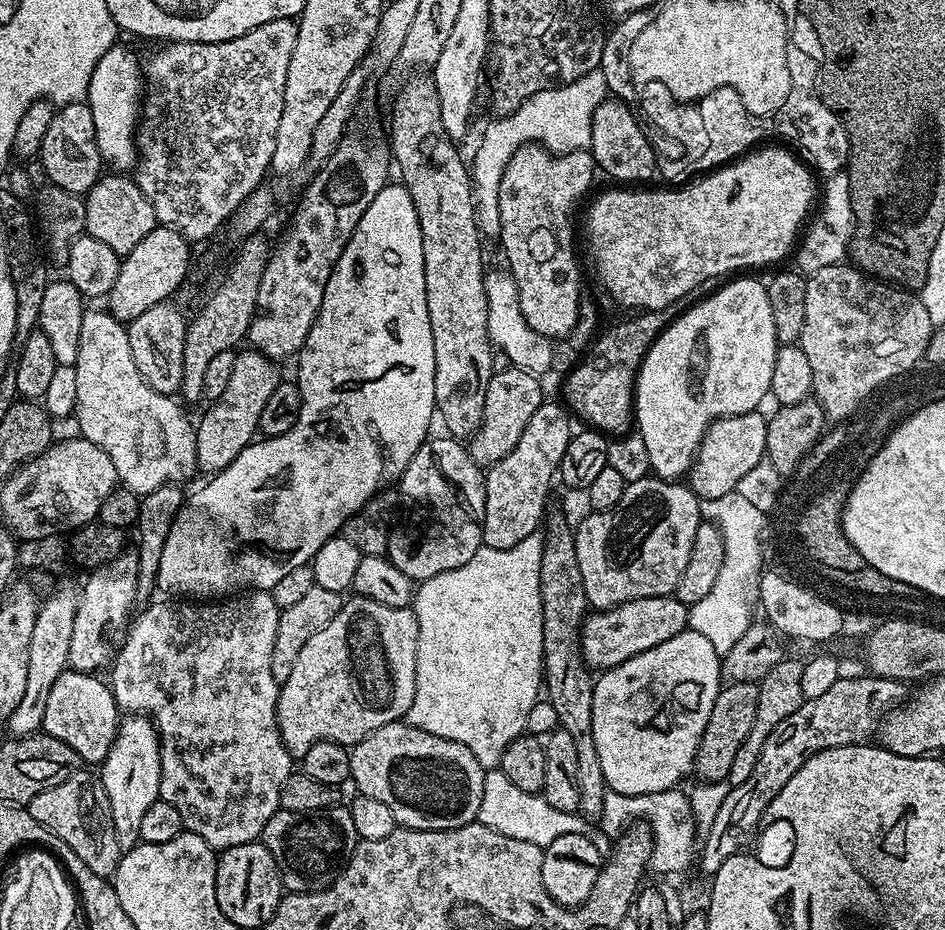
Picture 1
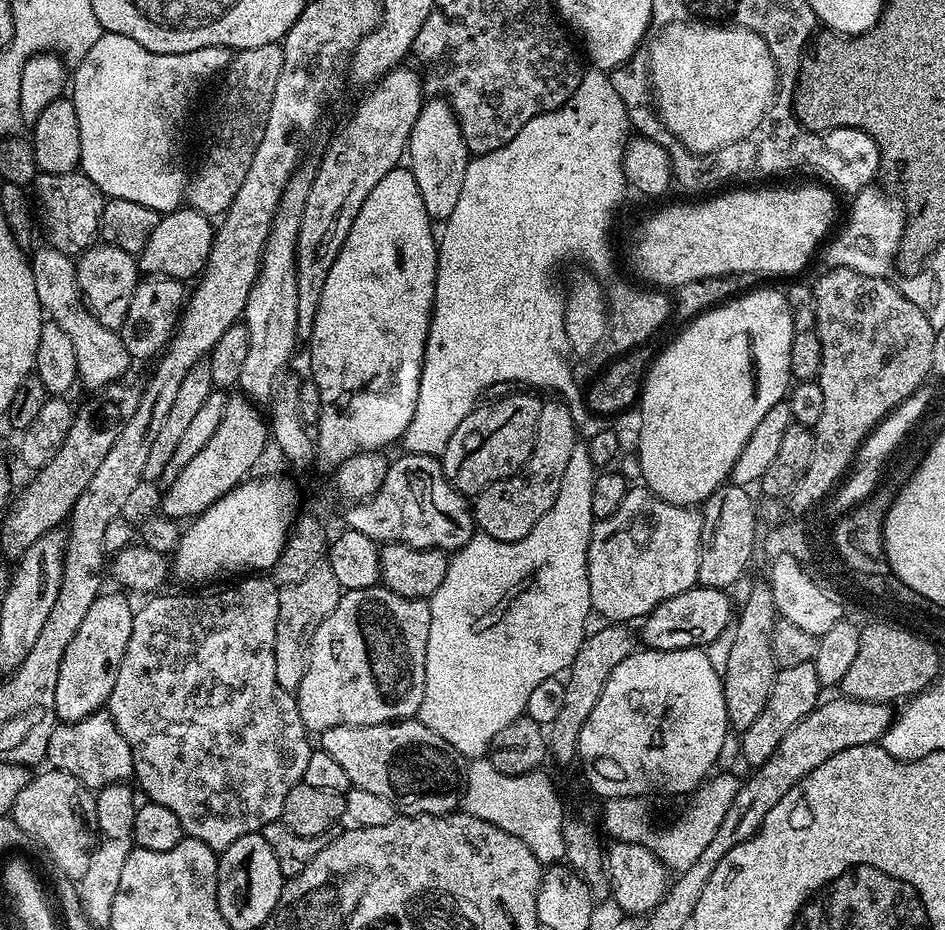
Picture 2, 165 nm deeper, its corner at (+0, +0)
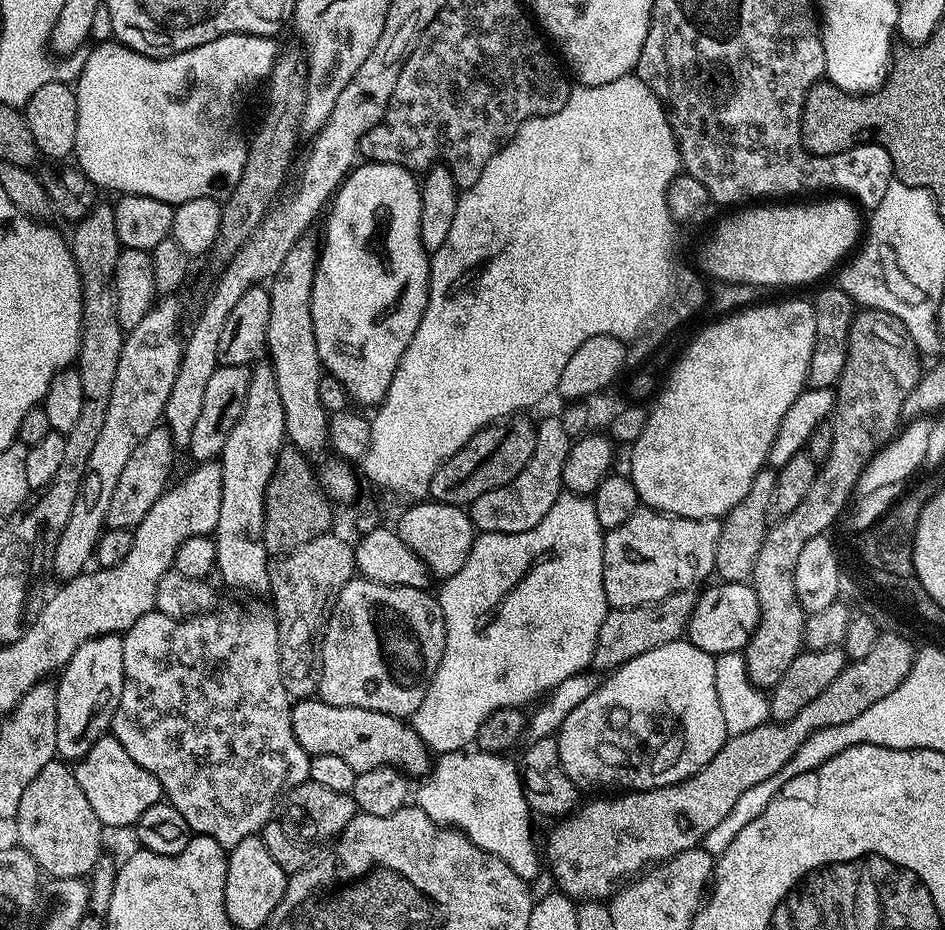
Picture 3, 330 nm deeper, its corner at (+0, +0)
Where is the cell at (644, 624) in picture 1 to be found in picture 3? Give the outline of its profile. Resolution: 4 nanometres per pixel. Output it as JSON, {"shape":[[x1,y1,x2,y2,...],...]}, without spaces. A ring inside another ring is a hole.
{"shape":[[716,582,713,588,706,589,704,593,701,591,697,595,686,638,691,644,698,646,698,650,706,650,714,657,727,652,743,653,759,621,758,594,751,583]]}

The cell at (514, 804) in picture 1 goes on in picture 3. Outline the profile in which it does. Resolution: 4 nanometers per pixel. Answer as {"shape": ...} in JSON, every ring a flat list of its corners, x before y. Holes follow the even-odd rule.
{"shape":[[461,750,437,755,428,775,419,781,420,789,417,792,415,789,414,804,415,807,425,812,435,824,443,824,465,832,482,850,502,858,502,862,506,862,506,866,510,866,510,870,514,870,514,874,518,874,523,880,532,882,540,872,540,860,542,864,541,853,540,856,536,853,536,844,532,841,534,813,528,806,517,761,515,759,507,760,508,758,504,754,479,750]]}

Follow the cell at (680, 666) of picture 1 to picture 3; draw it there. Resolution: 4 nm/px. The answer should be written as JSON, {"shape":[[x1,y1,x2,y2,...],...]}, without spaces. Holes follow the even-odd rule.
{"shape":[[687,638,666,642,666,646,658,646,654,650,646,650,646,654,638,654,621,668,615,669,601,683,600,688,594,690,594,694,590,694,590,698,586,698,586,702,582,702,582,706,574,709,560,726,555,742,566,774,577,786,584,788,585,786,592,788,597,784,600,788,616,788,612,790,643,790,677,784,690,778,698,770,702,770,702,766,706,766,706,762,710,762,710,758,714,758,714,754,718,754,718,750,722,750,722,746,729,737,726,730,726,718,722,718,722,706,718,706,718,686,714,686,715,673,716,657,711,656,706,650,698,650,698,646,691,644]]}

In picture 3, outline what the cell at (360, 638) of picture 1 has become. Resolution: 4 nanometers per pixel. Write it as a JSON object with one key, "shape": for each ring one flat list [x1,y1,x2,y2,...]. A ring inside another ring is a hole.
{"shape":[[353,578,338,594,336,603,332,605,332,614,328,618,328,627,324,629,322,643,320,645,320,687,319,699,324,700,330,706,354,706,362,710,374,710,382,714,411,718,422,706,422,698,426,698,426,690,438,670,438,662,442,662,442,650,446,646,446,626,442,618,440,601,431,591,423,588,407,588,397,584,379,584,373,580]]}

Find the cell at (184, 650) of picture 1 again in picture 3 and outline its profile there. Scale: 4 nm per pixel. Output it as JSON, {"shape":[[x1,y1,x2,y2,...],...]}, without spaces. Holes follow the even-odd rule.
{"shape":[[220,606,201,616,192,616,189,620,175,620,174,618,166,618,166,614,153,610,142,614,142,618,138,618,138,622,134,622,134,626,130,626,127,632,123,633,122,639,124,641,124,649,122,650,122,658,124,659,124,685,122,686,122,698,118,702,118,710,112,719,111,735,115,736,118,742,122,742,122,750,126,750,126,754,130,754,130,758,134,758,134,762,138,762,138,766,150,770,150,774,154,774,154,778,158,778,160,791,166,797,167,803,172,804,174,810,178,810,178,814,182,814,182,818,186,818,186,822,192,828,195,835,214,838,214,842,218,842,226,850,231,850,238,842,242,842,242,838,259,834,277,815,278,809,283,805,287,796,298,785,308,779,308,762,310,759,308,752,302,750,302,746,298,746,298,738,294,738,294,726,292,725,293,701,288,695,286,686,282,686,282,674,280,673,280,663,278,662,278,626,276,625,275,612,268,606,258,609,257,612,239,612,236,608,223,608,223,606]]}

